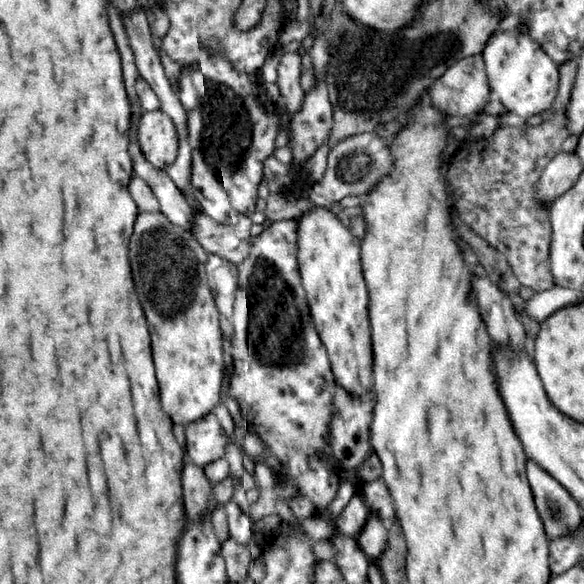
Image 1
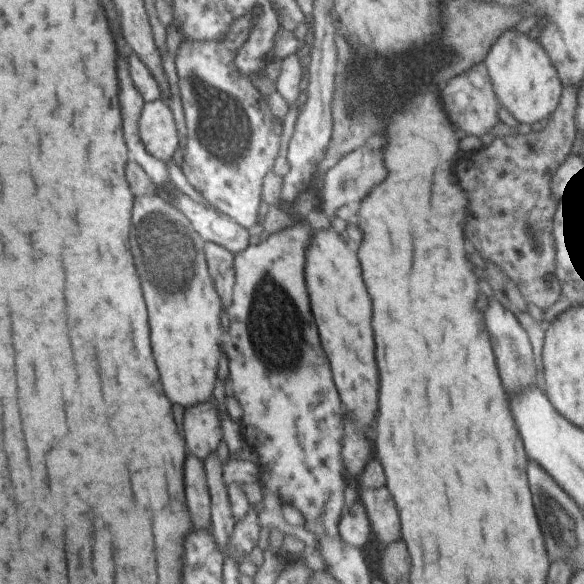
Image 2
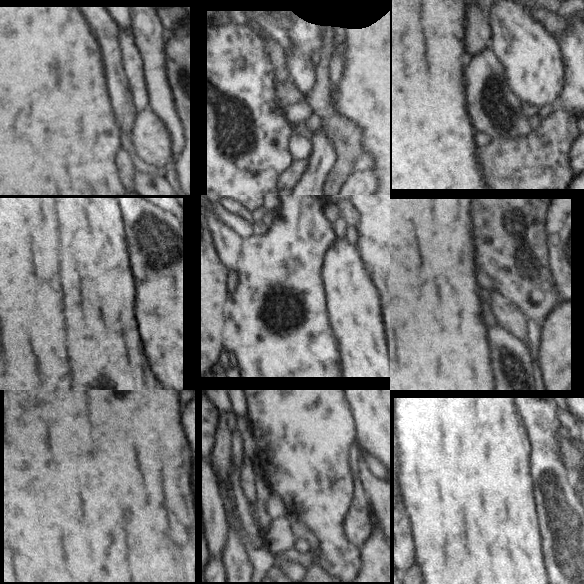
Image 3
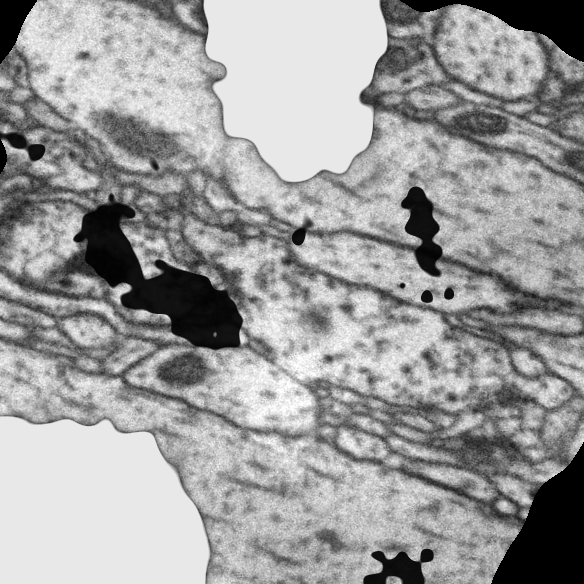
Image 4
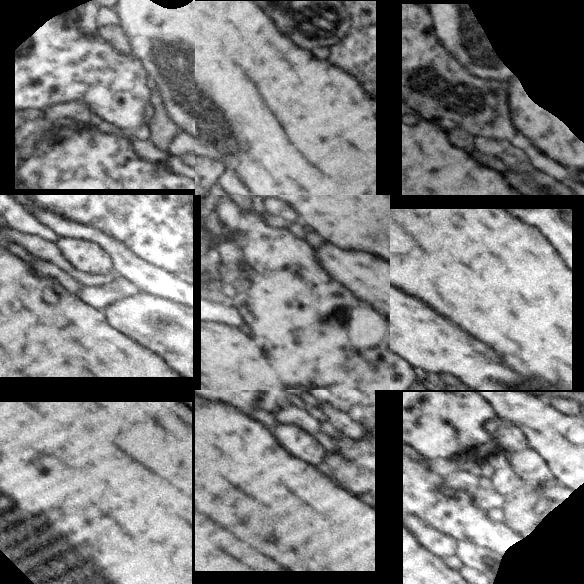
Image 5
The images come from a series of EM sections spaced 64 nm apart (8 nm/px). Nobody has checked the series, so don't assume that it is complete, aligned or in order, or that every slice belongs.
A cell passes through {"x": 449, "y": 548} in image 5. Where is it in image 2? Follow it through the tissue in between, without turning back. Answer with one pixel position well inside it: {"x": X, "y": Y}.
{"x": 198, "y": 494}

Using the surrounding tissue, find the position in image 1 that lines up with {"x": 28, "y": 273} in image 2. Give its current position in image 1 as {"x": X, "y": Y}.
{"x": 29, "y": 284}

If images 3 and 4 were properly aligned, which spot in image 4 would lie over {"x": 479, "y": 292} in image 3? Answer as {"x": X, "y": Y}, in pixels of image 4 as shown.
{"x": 386, "y": 116}

